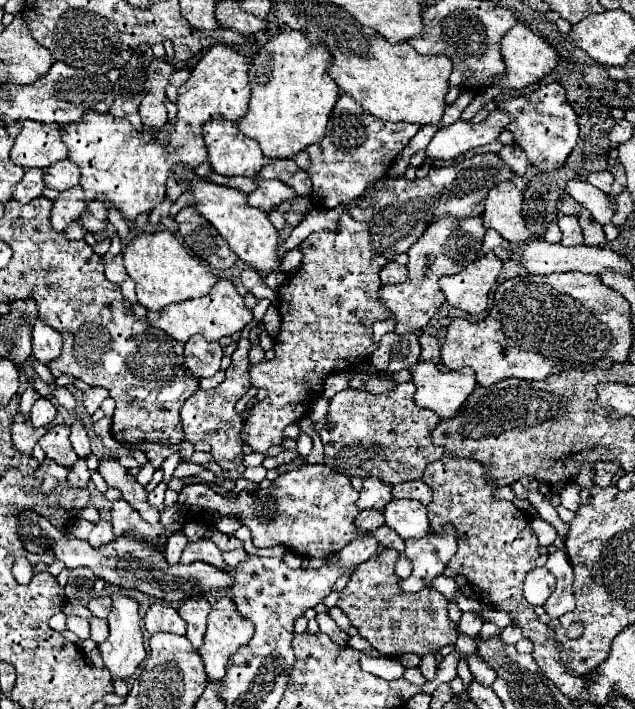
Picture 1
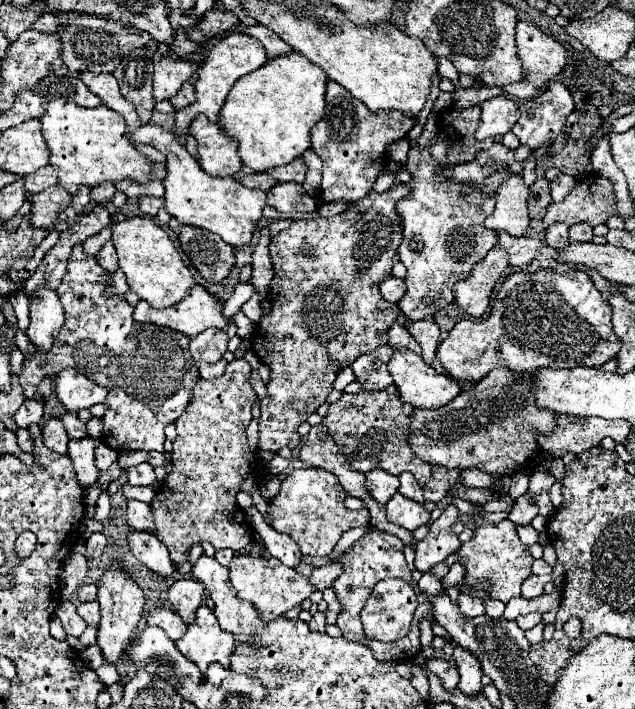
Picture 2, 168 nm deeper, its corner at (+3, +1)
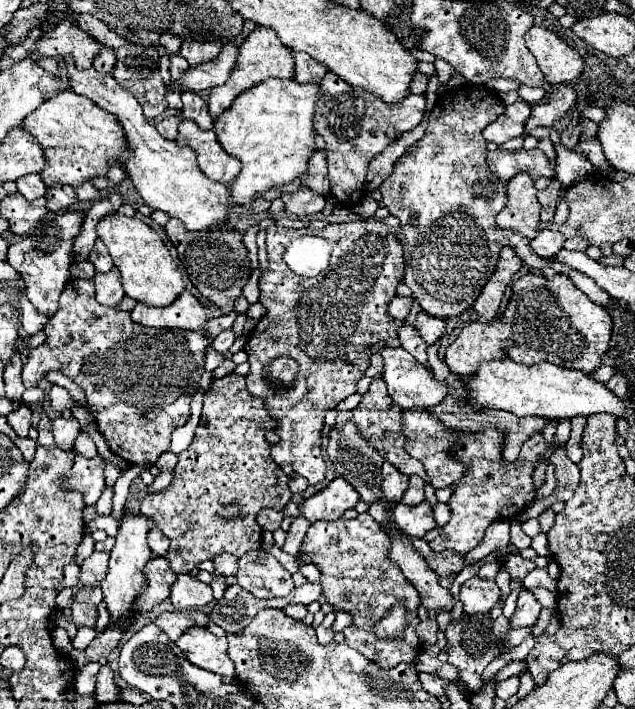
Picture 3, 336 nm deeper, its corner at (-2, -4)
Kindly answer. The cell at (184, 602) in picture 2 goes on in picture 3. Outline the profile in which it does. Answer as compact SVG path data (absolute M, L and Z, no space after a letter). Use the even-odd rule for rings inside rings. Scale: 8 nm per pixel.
M178 575L176 583L172 585L170 601L178 611L204 607L212 603L212 587L192 575Z

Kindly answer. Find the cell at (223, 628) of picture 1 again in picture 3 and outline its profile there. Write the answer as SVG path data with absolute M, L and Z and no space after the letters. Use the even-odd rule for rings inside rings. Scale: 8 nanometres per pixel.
M190 629L186 631L176 645L182 649L184 657L206 671L218 673L222 681L230 681L234 677L234 663L228 657L228 641L226 637L216 637L208 629Z

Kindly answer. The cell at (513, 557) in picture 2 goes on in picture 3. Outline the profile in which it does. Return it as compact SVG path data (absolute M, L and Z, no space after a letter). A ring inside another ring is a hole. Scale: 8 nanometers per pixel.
M510 555L504 559L504 567L510 571L512 579L524 579L536 565L531 560L523 559L520 555Z

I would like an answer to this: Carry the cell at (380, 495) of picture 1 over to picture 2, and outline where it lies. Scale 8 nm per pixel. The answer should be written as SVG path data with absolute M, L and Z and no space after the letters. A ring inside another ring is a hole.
M371 470L365 474L365 490L379 502L379 504L387 504L387 500L397 494L399 488L399 478L391 476L385 470Z

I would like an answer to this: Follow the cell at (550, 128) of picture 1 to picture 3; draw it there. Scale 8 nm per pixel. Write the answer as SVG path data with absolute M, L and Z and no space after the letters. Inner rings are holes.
M554 85L540 103L532 105L532 115L526 123L526 133L524 135L528 135L536 127L554 125L558 119L562 119L566 115L568 109L572 109L574 101L576 101L576 91L572 87Z

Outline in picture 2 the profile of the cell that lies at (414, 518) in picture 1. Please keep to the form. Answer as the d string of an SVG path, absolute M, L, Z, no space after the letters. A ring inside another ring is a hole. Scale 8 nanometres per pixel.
M395 494L389 502L387 502L387 520L403 526L407 530L415 530L423 524L427 524L427 520L431 518L429 510L425 510L423 504L417 504L401 494Z

